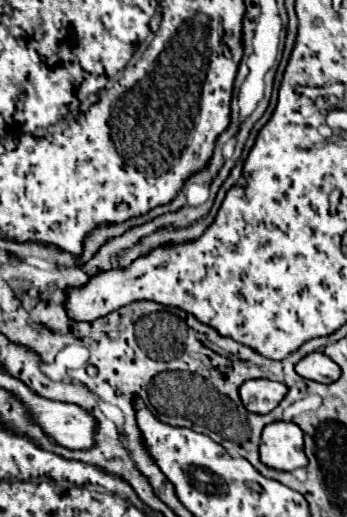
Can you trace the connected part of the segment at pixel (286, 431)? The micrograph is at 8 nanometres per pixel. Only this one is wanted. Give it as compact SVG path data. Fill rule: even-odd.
M276 421L264 427L260 443L260 459L264 465L280 471L294 471L308 465L304 453L302 429L296 423Z

